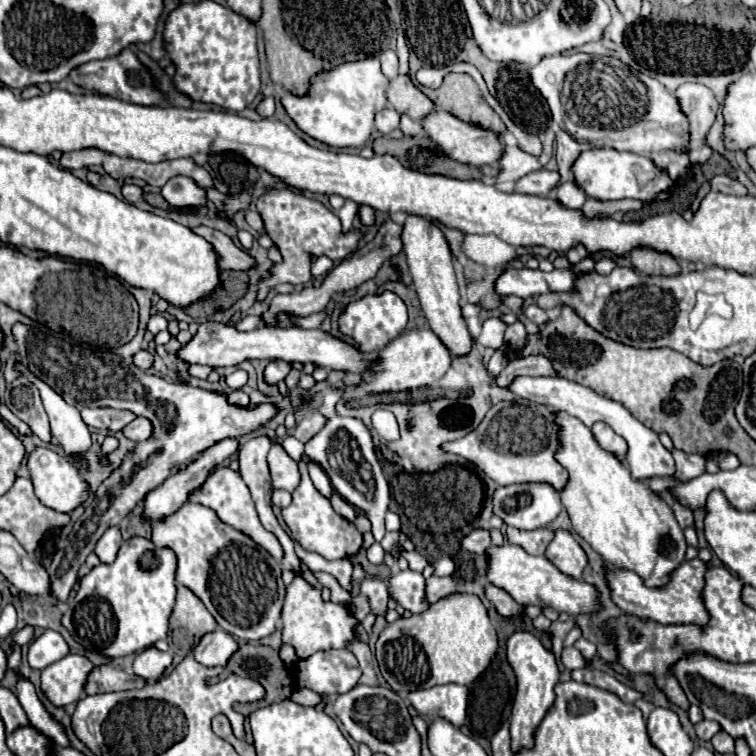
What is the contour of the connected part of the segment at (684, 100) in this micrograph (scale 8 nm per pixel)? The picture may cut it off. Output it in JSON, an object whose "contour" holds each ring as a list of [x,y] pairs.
{"contour":[[[684,83],[676,89],[676,97],[690,119],[690,143],[704,143],[720,109],[714,93],[700,83]]]}

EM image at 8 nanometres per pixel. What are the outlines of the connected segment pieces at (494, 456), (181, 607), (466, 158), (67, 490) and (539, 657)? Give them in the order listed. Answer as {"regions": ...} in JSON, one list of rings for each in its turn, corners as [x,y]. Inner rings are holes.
{"regions":[[[[502,401],[496,403],[482,423],[470,431],[464,439],[444,443],[440,447],[444,453],[460,455],[480,471],[484,471],[490,479],[498,485],[512,485],[512,483],[538,483],[546,481],[554,489],[562,491],[568,473],[566,469],[554,459],[558,451],[558,425],[554,423],[552,409],[528,401]]],[[[178,585],[176,607],[170,619],[168,643],[178,655],[190,655],[198,641],[218,627],[202,601],[184,585]]],[[[442,109],[430,113],[424,119],[424,129],[426,129],[428,137],[434,143],[438,143],[448,157],[452,157],[460,163],[468,163],[468,165],[476,165],[476,167],[480,167],[480,165],[498,165],[500,157],[504,155],[504,143],[502,143],[502,137],[496,135],[496,131],[488,131],[480,125],[456,119],[452,113],[442,111]]],[[[36,447],[32,453],[28,453],[26,465],[28,465],[28,471],[30,471],[34,493],[36,493],[36,497],[46,507],[52,507],[52,509],[56,509],[60,513],[70,513],[70,511],[74,511],[86,499],[88,485],[82,479],[80,471],[68,459],[64,459],[62,455],[54,453],[52,449]]],[[[516,631],[508,639],[508,663],[512,665],[518,687],[516,697],[512,703],[512,717],[510,717],[510,733],[512,733],[512,751],[516,753],[522,747],[532,747],[532,735],[554,703],[554,685],[560,681],[560,671],[556,657],[550,649],[546,649],[534,635],[528,631]]]]}

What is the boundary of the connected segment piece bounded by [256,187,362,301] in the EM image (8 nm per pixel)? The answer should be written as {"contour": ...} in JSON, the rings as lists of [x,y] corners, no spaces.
{"contour":[[[290,187],[266,189],[266,193],[258,197],[256,207],[264,221],[264,229],[268,237],[274,243],[278,243],[280,253],[284,253],[284,261],[280,265],[274,265],[270,269],[270,277],[266,277],[260,283],[258,301],[262,301],[268,289],[276,287],[278,283],[292,283],[292,285],[308,283],[312,279],[312,273],[310,273],[312,257],[328,255],[332,261],[342,261],[356,251],[358,241],[362,239],[362,231],[358,229],[350,229],[348,233],[344,233],[338,215],[330,211],[324,203],[320,203],[318,199],[310,199],[302,191],[294,191]]]}

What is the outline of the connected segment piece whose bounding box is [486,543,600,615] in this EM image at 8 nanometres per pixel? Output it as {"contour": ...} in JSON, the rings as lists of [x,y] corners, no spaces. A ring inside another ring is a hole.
{"contour":[[[504,543],[500,547],[490,545],[486,551],[486,561],[488,561],[486,581],[504,589],[520,605],[538,605],[538,607],[544,605],[556,609],[558,613],[566,611],[568,615],[592,613],[600,609],[600,603],[596,599],[598,593],[592,585],[560,573],[546,557],[528,555],[518,545],[510,545],[510,543]]]}

